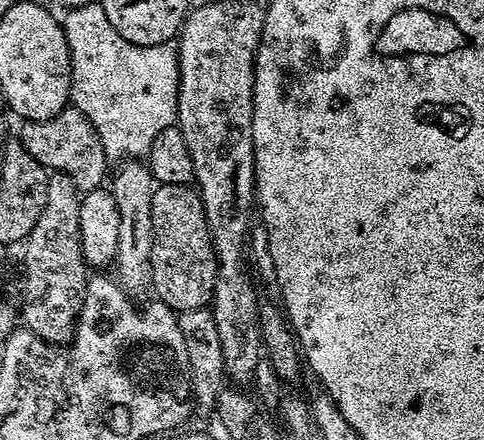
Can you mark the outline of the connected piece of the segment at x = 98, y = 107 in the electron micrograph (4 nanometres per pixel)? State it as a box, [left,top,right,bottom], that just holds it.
[70,43,179,161]

